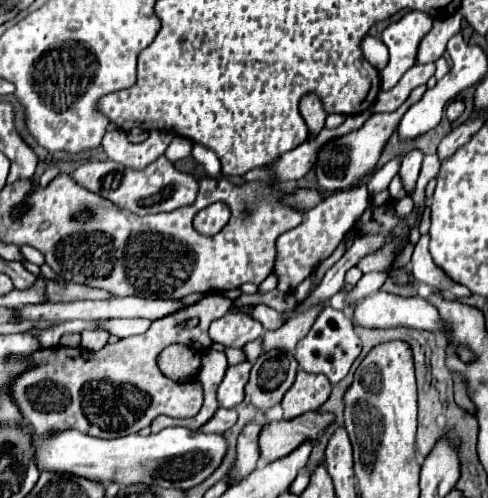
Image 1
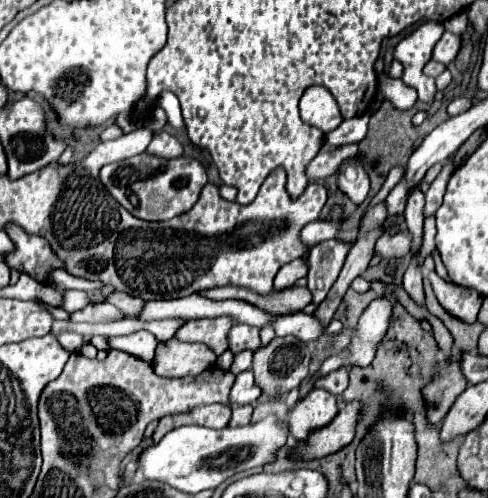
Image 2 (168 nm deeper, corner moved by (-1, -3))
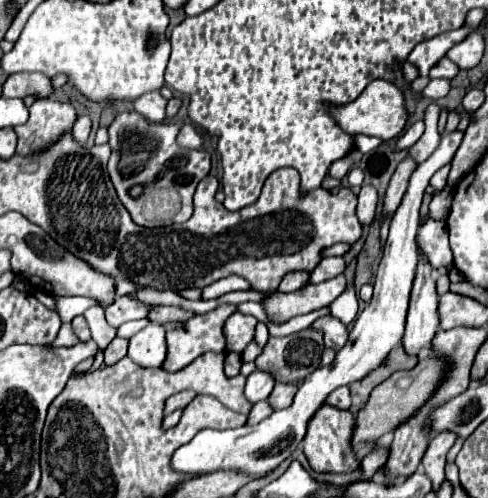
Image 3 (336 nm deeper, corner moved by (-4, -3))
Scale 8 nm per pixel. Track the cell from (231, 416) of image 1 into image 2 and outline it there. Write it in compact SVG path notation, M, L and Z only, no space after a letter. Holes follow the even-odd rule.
M233 406L233 414L231 414L231 420L229 420L229 428L233 428L233 426L237 428L237 426L249 424L251 414L253 414L253 406Z

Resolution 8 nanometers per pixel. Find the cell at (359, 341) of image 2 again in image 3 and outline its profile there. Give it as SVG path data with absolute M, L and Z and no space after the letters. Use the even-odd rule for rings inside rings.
M458 130L444 134L440 138L440 144L434 150L434 154L426 162L418 164L418 168L414 170L410 184L408 184L408 190L404 194L404 200L398 206L398 210L392 218L392 224L390 224L390 234L388 234L388 240L384 246L384 256L378 266L374 296L372 296L370 304L354 320L352 330L350 330L350 342L336 354L336 360L330 366L318 368L300 384L290 408L276 410L272 416L268 416L260 424L256 424L256 426L246 424L246 426L232 428L232 430L206 428L206 430L198 432L188 444L180 446L174 452L172 468L176 472L212 474L216 470L242 470L248 474L266 474L266 472L274 470L280 462L284 462L300 446L300 442L306 436L308 422L312 420L314 412L318 412L318 408L326 402L328 394L334 392L334 388L350 386L352 382L362 380L368 372L376 370L382 364L382 360L386 358L386 354L394 346L400 344L402 334L404 334L404 322L406 322L412 280L414 280L414 272L416 272L416 264L418 264L416 234L418 234L418 226L420 226L418 210L420 210L422 194L428 186L430 176L454 158L462 136L464 134Z

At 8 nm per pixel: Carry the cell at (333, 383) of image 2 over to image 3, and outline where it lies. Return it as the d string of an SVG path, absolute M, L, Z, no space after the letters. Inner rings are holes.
M342 386L342 388L336 388L328 400L326 400L330 406L334 408L340 408L340 410L348 410L350 408L350 390L348 386Z

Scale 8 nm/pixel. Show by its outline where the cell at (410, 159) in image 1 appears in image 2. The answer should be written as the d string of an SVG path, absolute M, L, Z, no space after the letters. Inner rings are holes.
M411 188L411 196L407 196L407 208L405 208L405 224L409 232L413 234L413 252L417 252L421 244L423 234L423 192L421 188Z

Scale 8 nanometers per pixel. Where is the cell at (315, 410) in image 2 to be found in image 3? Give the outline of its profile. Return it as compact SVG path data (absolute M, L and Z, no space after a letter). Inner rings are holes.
M324 404L308 424L308 432L302 440L304 454L310 462L310 468L320 474L350 474L354 472L360 462L356 452L352 450L352 434L354 434L354 416L348 410L330 408Z

